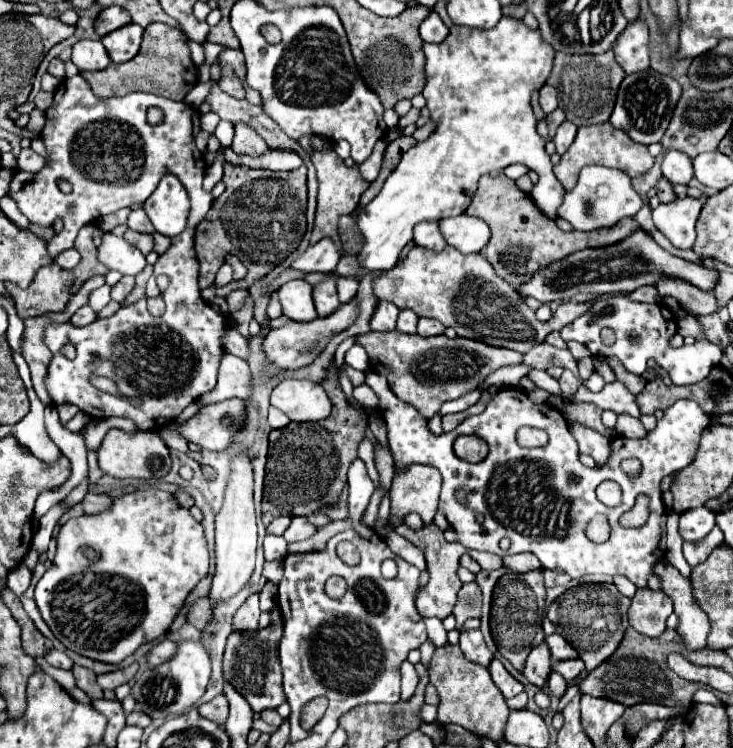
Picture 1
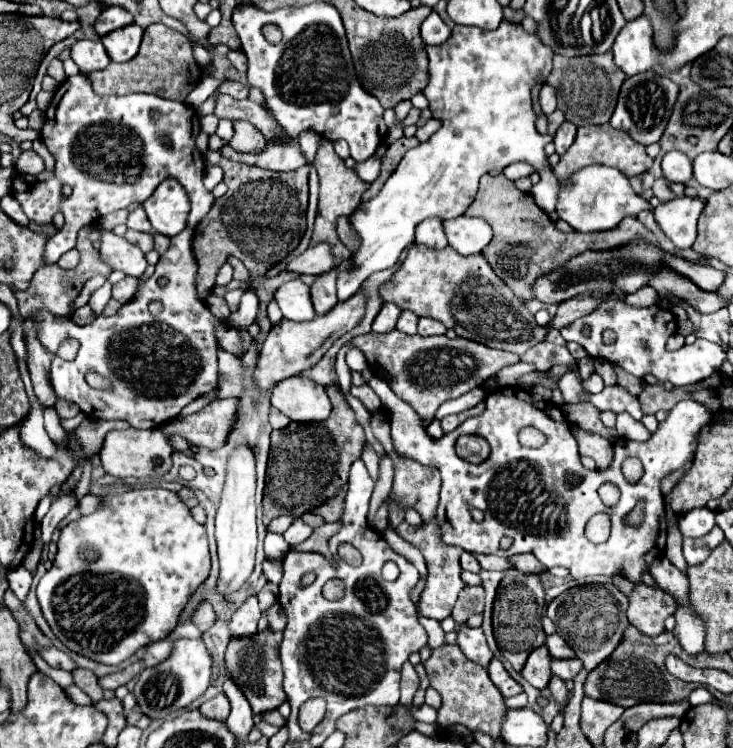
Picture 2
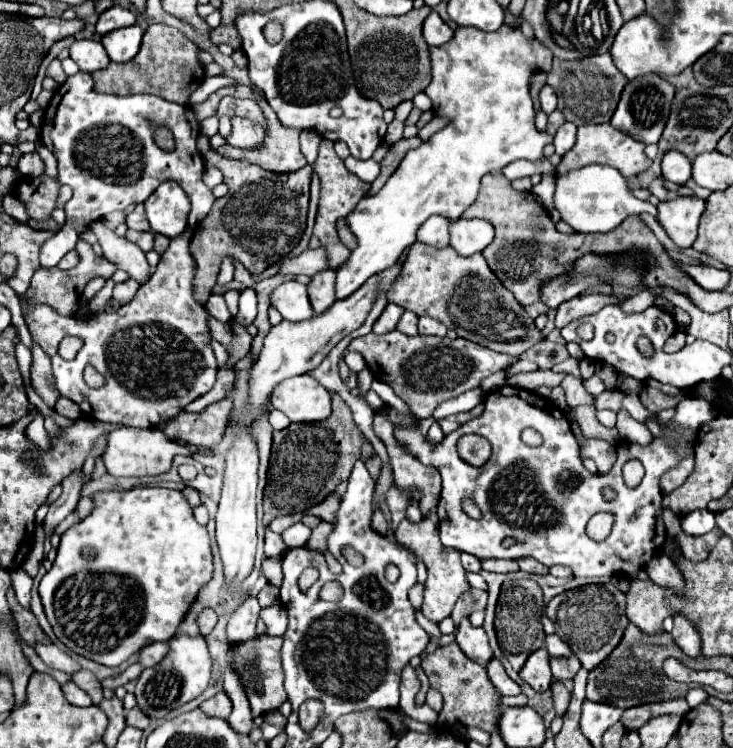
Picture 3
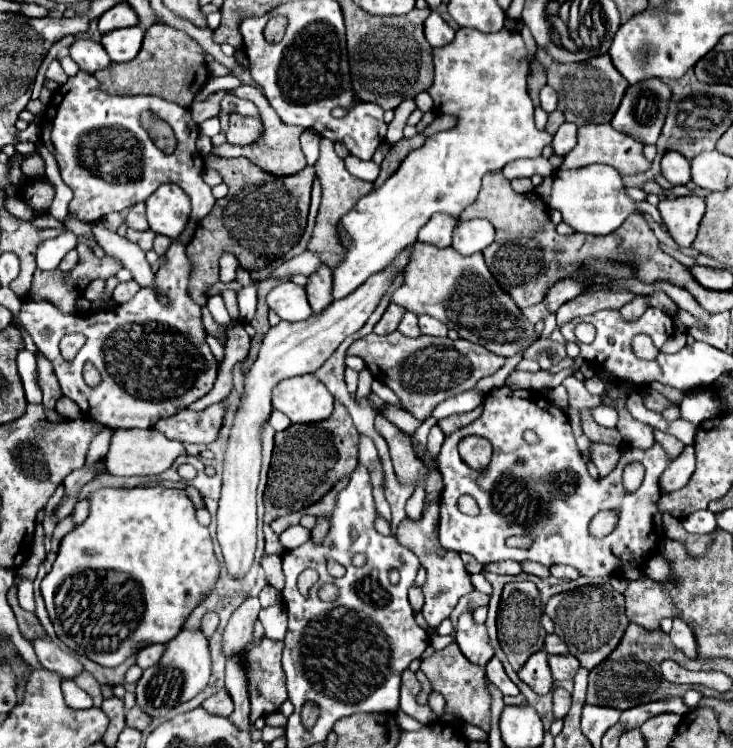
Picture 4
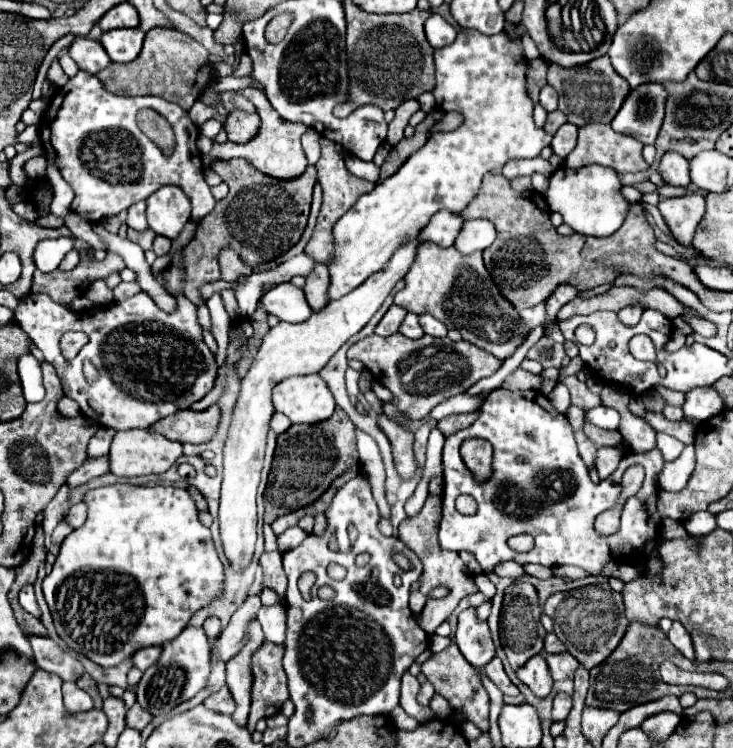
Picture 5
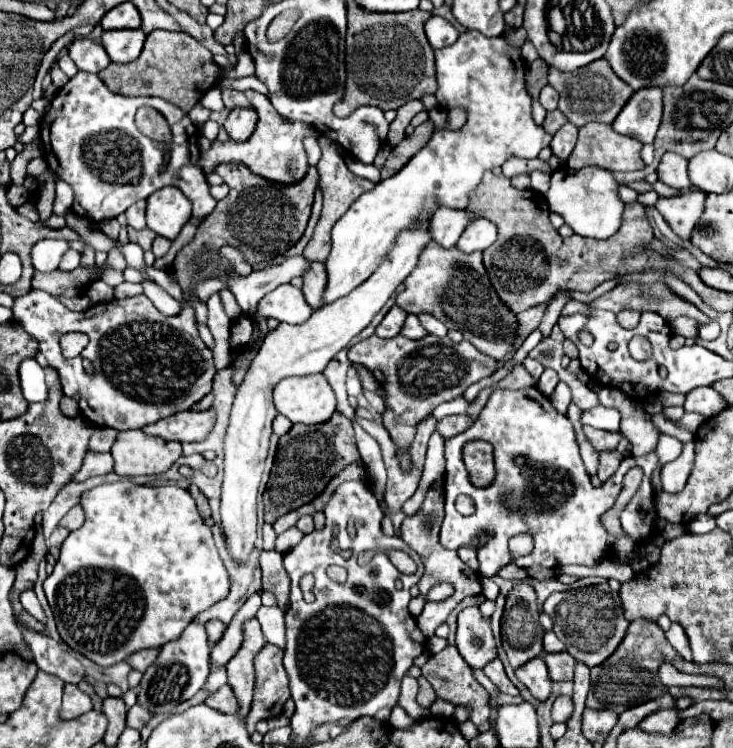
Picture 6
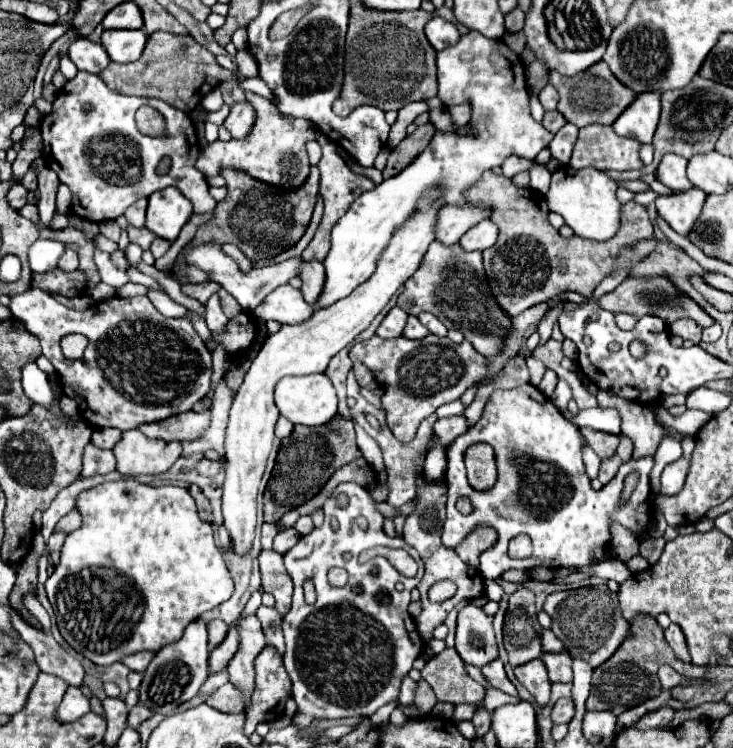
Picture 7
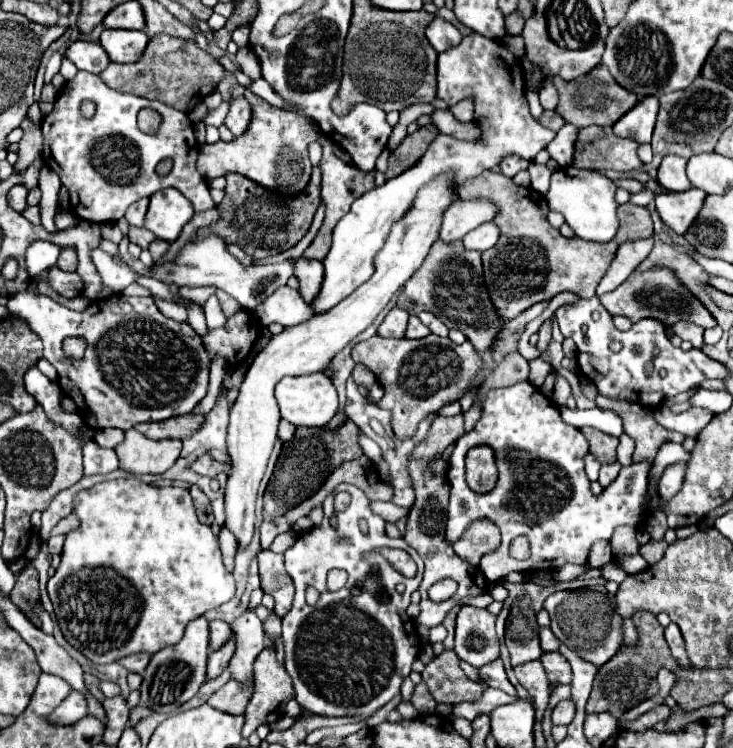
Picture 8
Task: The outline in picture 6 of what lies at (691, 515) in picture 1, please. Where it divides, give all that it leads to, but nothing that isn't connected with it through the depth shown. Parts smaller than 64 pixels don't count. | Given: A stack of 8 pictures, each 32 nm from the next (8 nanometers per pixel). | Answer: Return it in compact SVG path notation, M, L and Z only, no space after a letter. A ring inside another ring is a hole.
M698 514L688 524L688 530L692 534L708 534L714 528L716 528L716 522L714 522L714 516L710 516L710 514Z

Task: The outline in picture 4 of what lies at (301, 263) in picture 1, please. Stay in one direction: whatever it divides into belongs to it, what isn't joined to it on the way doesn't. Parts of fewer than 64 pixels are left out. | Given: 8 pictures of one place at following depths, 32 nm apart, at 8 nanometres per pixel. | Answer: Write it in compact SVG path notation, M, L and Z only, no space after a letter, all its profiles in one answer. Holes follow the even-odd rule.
M302 252L300 256L294 256L290 260L286 260L280 268L276 268L276 272L272 276L276 278L292 278L294 274L304 274L304 276L310 276L314 274L324 262L320 260L320 254L316 252Z

